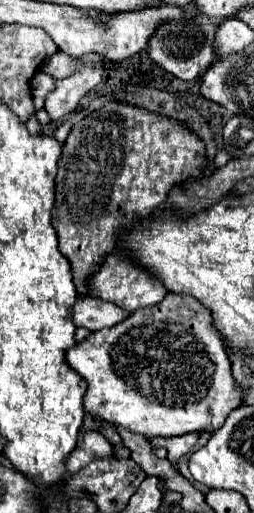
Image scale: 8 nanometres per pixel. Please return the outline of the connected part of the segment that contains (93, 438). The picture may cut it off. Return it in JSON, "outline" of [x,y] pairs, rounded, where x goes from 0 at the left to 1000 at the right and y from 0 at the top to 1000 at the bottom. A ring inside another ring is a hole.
{"outline":[[[335,842],[303,873],[280,881],[280,893],[264,893],[264,924],[295,924],[358,897],[421,893],[421,889],[445,889],[437,862],[390,842]]]}

